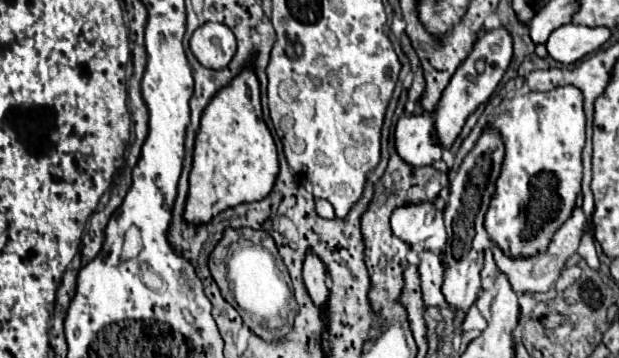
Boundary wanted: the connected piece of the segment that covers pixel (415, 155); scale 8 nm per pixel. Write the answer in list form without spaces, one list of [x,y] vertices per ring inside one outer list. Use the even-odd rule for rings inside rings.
[[[401,116],[395,126],[395,150],[411,166],[429,166],[441,160],[441,148],[431,142],[433,116]]]

